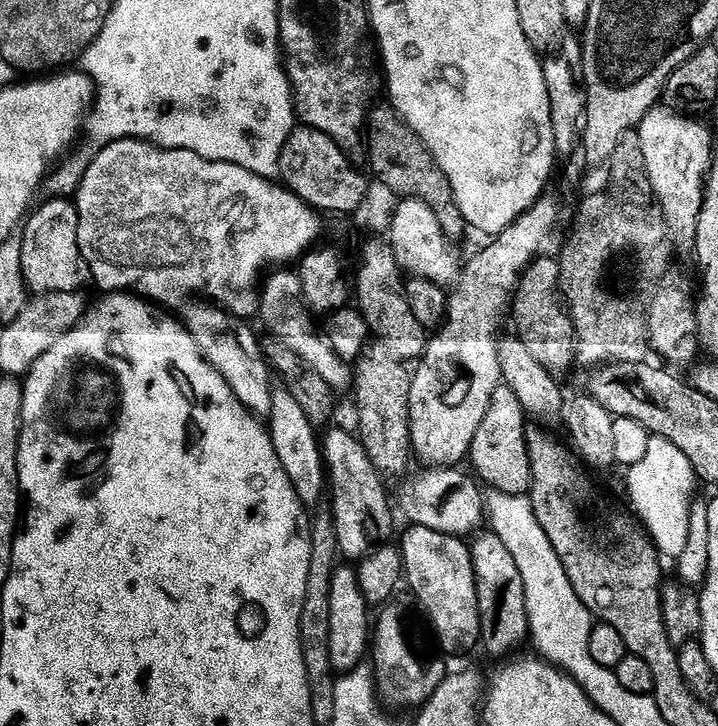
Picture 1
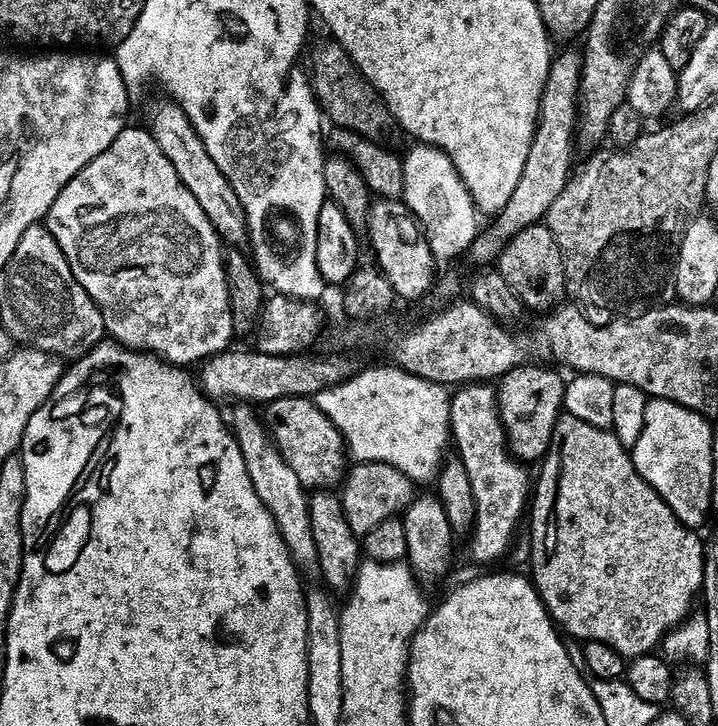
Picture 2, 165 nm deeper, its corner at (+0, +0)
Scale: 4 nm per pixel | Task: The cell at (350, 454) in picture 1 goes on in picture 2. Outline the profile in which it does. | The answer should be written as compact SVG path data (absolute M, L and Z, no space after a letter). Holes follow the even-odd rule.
M287 396L271 400L263 409L262 419L268 435L278 446L282 458L286 458L290 470L298 474L298 482L302 482L304 489L331 489L343 481L346 475L344 438L334 426L334 422L316 407L313 397Z

